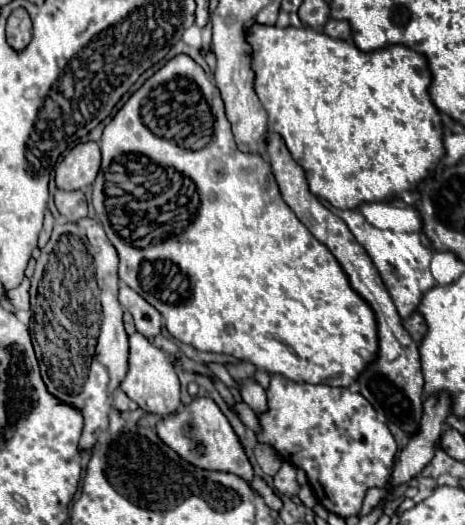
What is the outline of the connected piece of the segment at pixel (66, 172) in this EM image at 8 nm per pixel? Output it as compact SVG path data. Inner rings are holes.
M98 143L76 145L56 167L56 187L64 191L86 189L94 183L100 167Z

